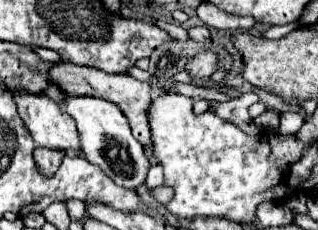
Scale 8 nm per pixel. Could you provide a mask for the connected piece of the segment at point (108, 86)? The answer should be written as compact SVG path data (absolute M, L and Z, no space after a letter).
M73 63L51 65L49 75L51 75L51 81L57 83L59 87L63 87L69 95L101 97L101 99L107 99L107 101L115 103L125 113L125 117L129 119L129 125L131 125L131 131L133 131L135 139L141 145L151 147L151 129L149 129L149 121L147 121L147 109L151 107L151 101L153 101L155 81L137 81L137 79L133 79L127 73L123 73L123 75L109 75L109 73L103 73L99 69L81 67L81 65L73 65Z

